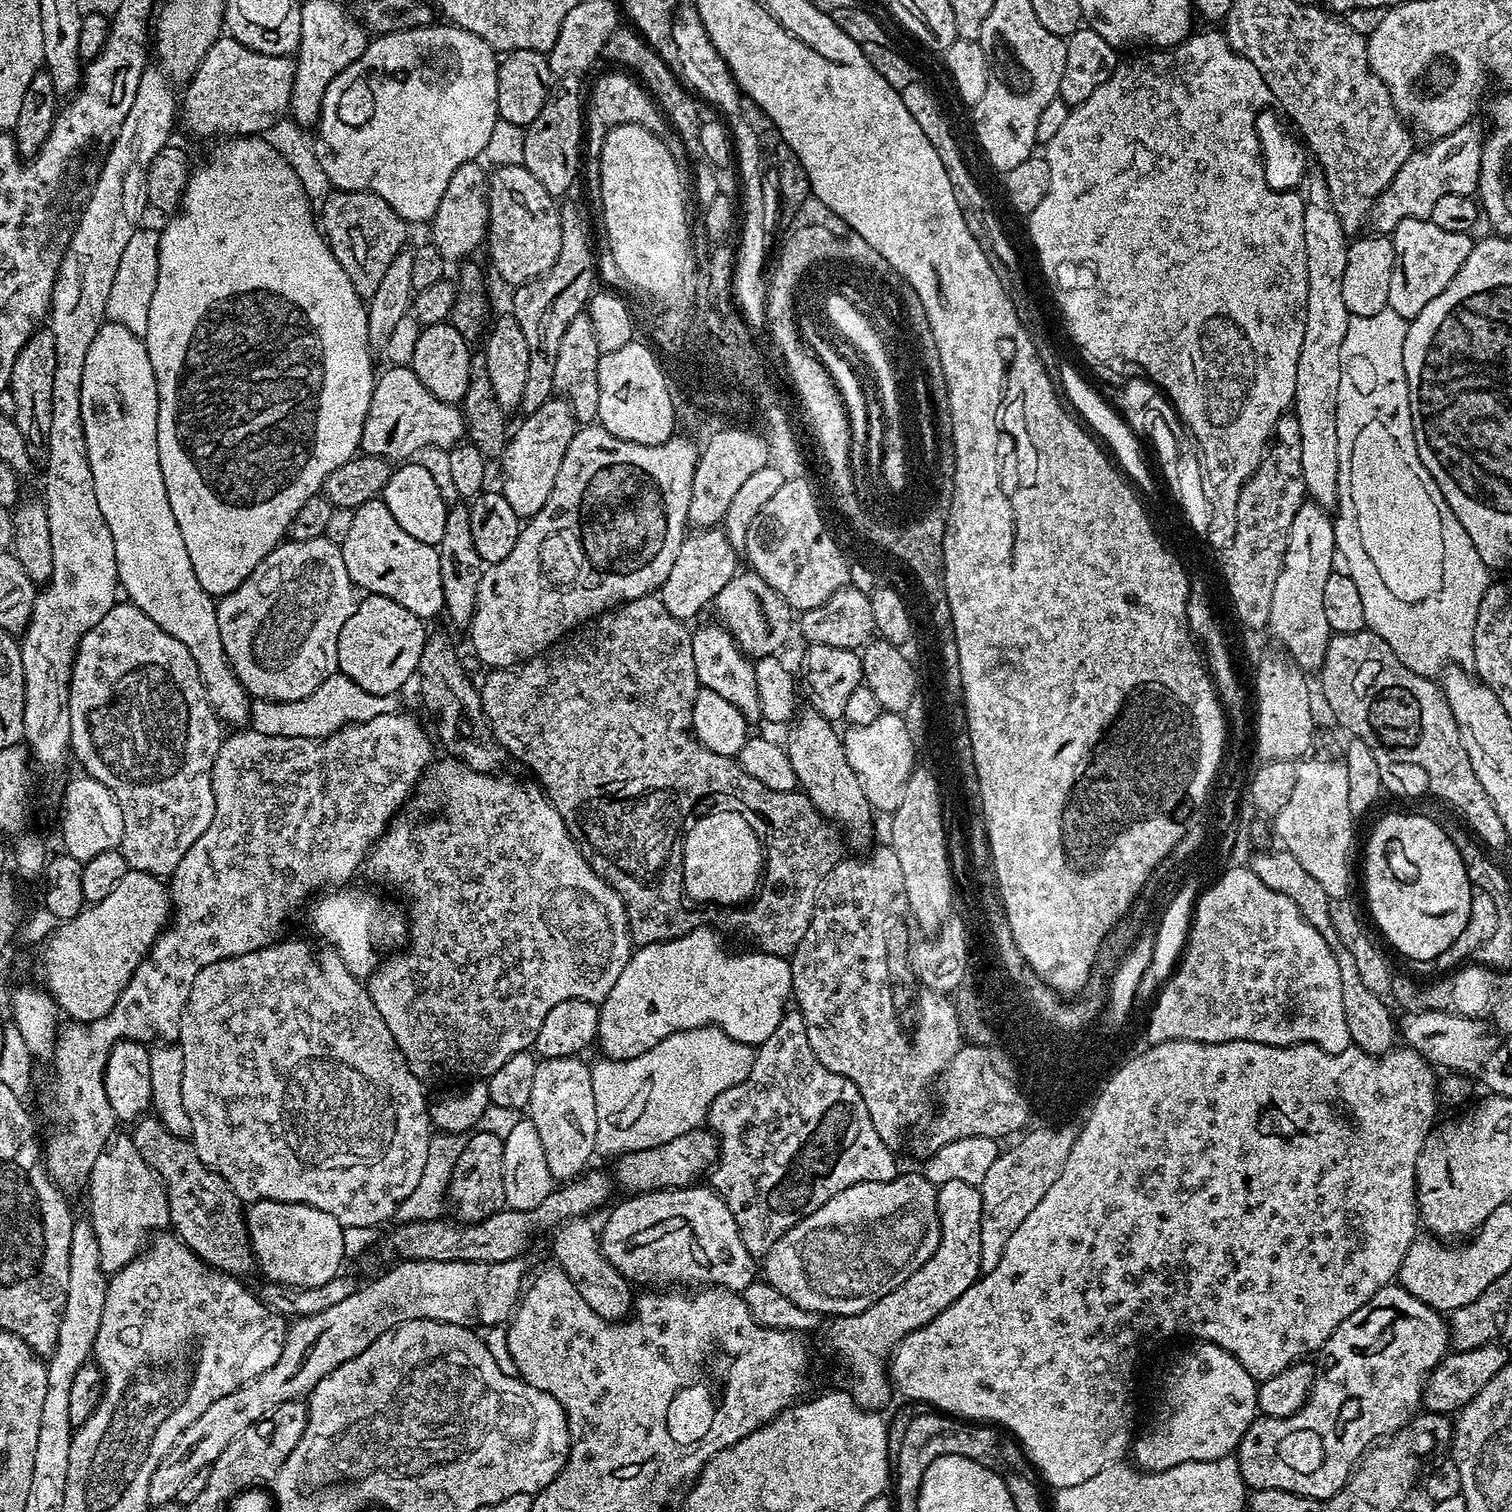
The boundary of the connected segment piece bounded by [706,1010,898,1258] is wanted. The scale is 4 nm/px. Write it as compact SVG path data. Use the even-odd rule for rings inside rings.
M798 1010L785 1011L774 1034L770 1034L770 1038L766 1038L766 1042L759 1045L755 1051L750 1074L738 1086L726 1090L722 1094L718 1094L718 1098L714 1098L714 1102L708 1107L706 1120L718 1133L720 1142L720 1159L710 1172L711 1187L726 1202L726 1206L730 1206L730 1214L734 1214L734 1222L742 1234L742 1242L754 1258L767 1256L774 1246L774 1242L778 1242L778 1238L782 1238L782 1234L786 1234L798 1222L802 1222L807 1216L814 1214L814 1210L818 1210L823 1204L830 1202L830 1198L834 1198L842 1190L862 1182L890 1182L898 1175L896 1160L892 1157L895 1156L893 1149L887 1148L882 1142L882 1138L878 1138L878 1130L874 1130L874 1122L870 1122L870 1114L866 1110L866 1102L862 1102L862 1094L858 1090L858 1086L854 1086L854 1082L847 1080L842 1074L831 1072L818 1060L810 1046L810 1038L806 1034L806 1022Z

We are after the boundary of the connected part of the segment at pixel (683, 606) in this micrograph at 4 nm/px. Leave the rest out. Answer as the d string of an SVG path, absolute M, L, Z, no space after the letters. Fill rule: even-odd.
M719 527L696 530L685 535L678 550L678 558L674 558L674 566L670 566L670 574L666 574L666 582L662 582L658 589L662 606L666 606L666 610L670 610L674 618L692 622L707 604L709 607L715 601L718 590L722 590L726 582L736 577L736 556L737 549L732 547L732 543Z

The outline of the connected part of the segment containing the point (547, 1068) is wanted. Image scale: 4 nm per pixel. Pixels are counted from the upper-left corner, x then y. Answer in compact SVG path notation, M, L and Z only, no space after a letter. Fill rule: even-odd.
M574 1056L541 1059L534 1070L534 1086L530 1089L526 1116L538 1130L546 1164L556 1182L575 1180L589 1167L588 1159L596 1152L598 1122L594 1110L592 1070L582 1061Z

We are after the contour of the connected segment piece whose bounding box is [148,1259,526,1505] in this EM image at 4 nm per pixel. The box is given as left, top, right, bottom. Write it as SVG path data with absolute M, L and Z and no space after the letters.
M523 1259L489 1264L481 1260L451 1260L450 1262L400 1260L389 1272L382 1273L377 1280L370 1281L365 1288L364 1285L357 1287L354 1294L342 1298L338 1306L318 1310L316 1314L309 1316L295 1317L287 1325L282 1354L278 1354L278 1362L274 1362L270 1370L243 1384L237 1392L226 1394L218 1398L218 1402L206 1406L206 1411L198 1414L198 1418L194 1418L194 1422L190 1422L190 1426L182 1430L182 1434L173 1442L172 1447L164 1453L148 1487L149 1505L173 1503L178 1490L182 1490L182 1482L186 1482L190 1474L211 1468L218 1454L222 1454L222 1450L226 1450L226 1446L230 1446L230 1442L234 1442L234 1438L238 1438L242 1430L246 1430L251 1424L258 1423L264 1416L270 1415L278 1406L282 1406L282 1402L307 1397L308 1393L314 1390L314 1386L318 1386L318 1382L322 1382L326 1374L330 1374L330 1370L342 1366L342 1362L350 1362L350 1358L362 1354L366 1346L370 1346L379 1336L386 1334L392 1328L397 1328L399 1324L405 1324L411 1320L437 1320L443 1324L467 1325L472 1322L468 1320L477 1320L480 1324L502 1323L503 1325L520 1303L522 1289L526 1284L524 1263Z

